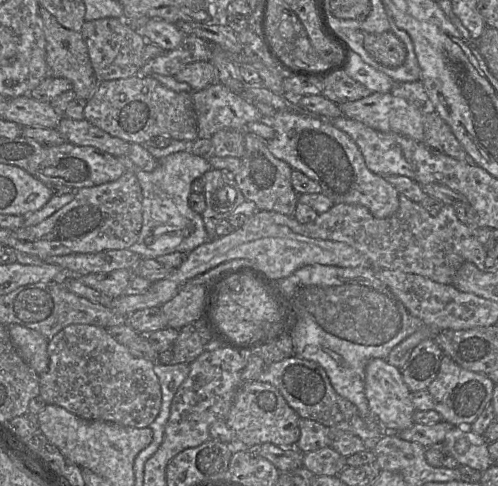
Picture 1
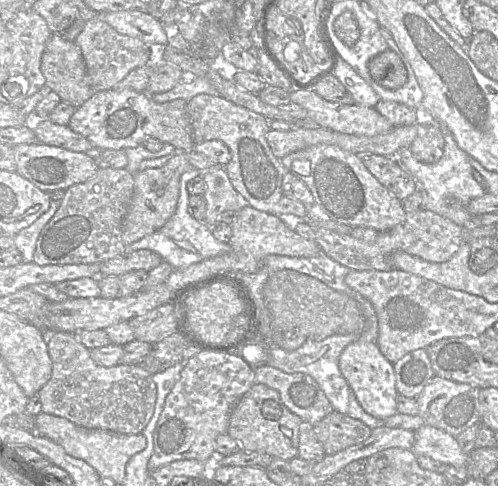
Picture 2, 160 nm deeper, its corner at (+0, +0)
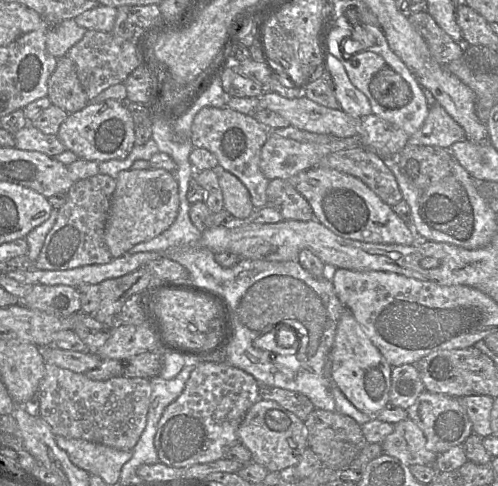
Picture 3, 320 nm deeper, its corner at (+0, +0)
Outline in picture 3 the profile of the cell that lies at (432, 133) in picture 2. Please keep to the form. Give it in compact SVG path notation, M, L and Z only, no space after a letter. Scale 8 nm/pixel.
M407 144L398 154L398 166L419 192L419 214L424 223L459 240L468 239L474 227L473 209L465 188L453 175L453 156L448 149Z

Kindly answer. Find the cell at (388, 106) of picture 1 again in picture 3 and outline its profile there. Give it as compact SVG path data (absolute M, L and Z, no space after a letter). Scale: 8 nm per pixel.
M265 90L259 99L261 109L278 113L300 130L341 138L359 135L360 118L354 118L342 109L322 106L304 95L289 99Z

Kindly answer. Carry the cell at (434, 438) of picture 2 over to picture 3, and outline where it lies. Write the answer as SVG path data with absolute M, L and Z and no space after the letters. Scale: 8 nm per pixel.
M406 418L394 424L394 430L381 443L383 454L392 456L407 466L433 466L438 454L428 448L428 442L417 424Z

